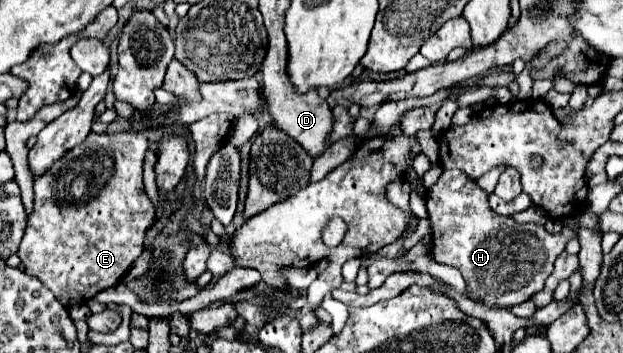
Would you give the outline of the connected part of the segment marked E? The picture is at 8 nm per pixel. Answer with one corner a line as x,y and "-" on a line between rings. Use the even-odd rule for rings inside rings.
89,133
79,147
51,167
51,173
35,179
35,211
29,217
17,255
25,273
37,277
51,289
55,299
67,309
77,303
87,303
97,293
117,285
143,253
145,233
153,227
157,213
143,187
143,161
147,149
149,139
143,133

